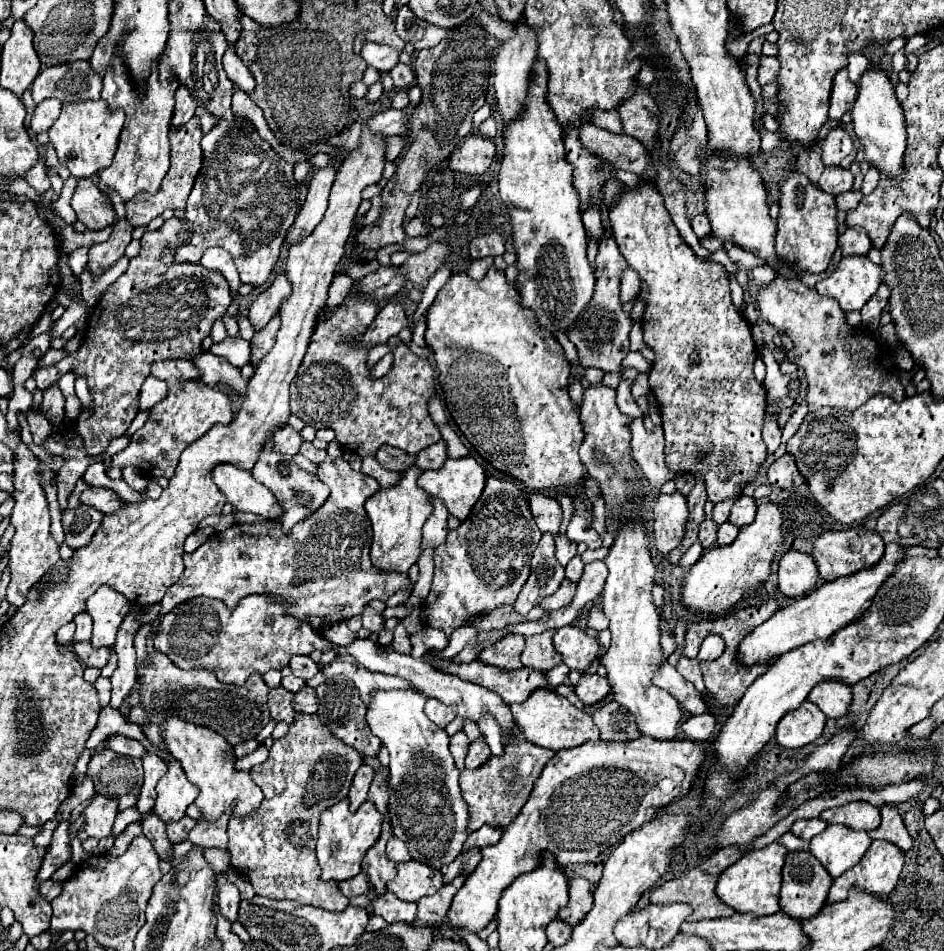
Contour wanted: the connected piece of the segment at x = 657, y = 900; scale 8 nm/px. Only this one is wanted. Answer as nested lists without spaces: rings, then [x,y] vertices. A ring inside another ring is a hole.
[[[725,846],[725,848],[719,848],[717,852],[713,852],[709,856],[709,860],[705,860],[701,866],[685,872],[683,876],[679,878],[673,878],[673,880],[667,880],[665,884],[661,884],[659,888],[655,888],[651,892],[651,904],[673,904],[673,902],[685,902],[693,908],[693,914],[687,918],[689,922],[697,922],[697,920],[707,920],[707,918],[723,918],[723,916],[733,916],[735,910],[729,908],[725,902],[721,902],[717,896],[715,896],[715,886],[717,886],[717,880],[719,876],[731,866],[735,864],[747,850],[741,850],[737,846]]]

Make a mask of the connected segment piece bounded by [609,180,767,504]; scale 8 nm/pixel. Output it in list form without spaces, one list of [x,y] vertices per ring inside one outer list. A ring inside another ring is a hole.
[[[639,180],[635,188],[625,186],[617,200],[609,206],[609,220],[621,254],[625,256],[627,264],[641,276],[639,298],[647,304],[641,324],[645,332],[645,344],[655,352],[655,360],[649,372],[649,386],[661,406],[667,466],[673,472],[701,474],[713,504],[737,496],[755,478],[759,464],[767,456],[761,436],[767,392],[753,376],[757,346],[751,338],[749,322],[731,302],[727,272],[721,264],[703,262],[695,256],[695,252],[679,236],[657,186],[649,184],[649,180]],[[693,352],[699,354],[699,362],[689,360]],[[699,452],[709,456],[699,460]]]

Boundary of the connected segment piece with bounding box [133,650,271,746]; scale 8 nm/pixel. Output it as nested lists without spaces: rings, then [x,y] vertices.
[[[163,652],[147,654],[137,668],[137,680],[133,686],[141,692],[143,706],[153,706],[161,716],[177,716],[185,722],[211,728],[221,734],[231,746],[255,738],[259,730],[269,722],[267,694],[269,686],[261,674],[251,674],[243,686],[223,684],[209,670],[181,670]]]

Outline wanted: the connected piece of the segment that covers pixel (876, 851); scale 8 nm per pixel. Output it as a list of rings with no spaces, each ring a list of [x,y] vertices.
[[[875,840],[855,868],[833,880],[833,888],[829,890],[829,904],[845,900],[847,890],[853,884],[877,896],[891,894],[899,880],[903,864],[905,852],[901,852],[901,848],[895,848],[895,844],[887,840]]]

